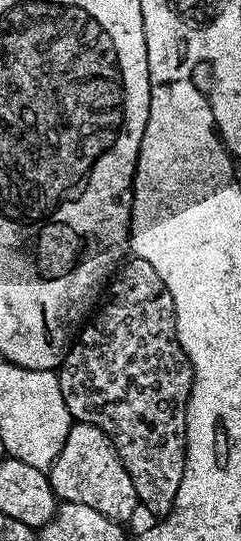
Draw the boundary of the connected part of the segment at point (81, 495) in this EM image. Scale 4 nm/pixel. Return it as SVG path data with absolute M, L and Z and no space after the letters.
M74 422L59 456L47 473L53 493L61 502L87 504L95 508L95 512L103 512L103 516L122 524L128 523L128 518L139 510L135 484L131 484L131 476L127 476L127 468L123 468L115 444L111 444L108 436L95 424Z

